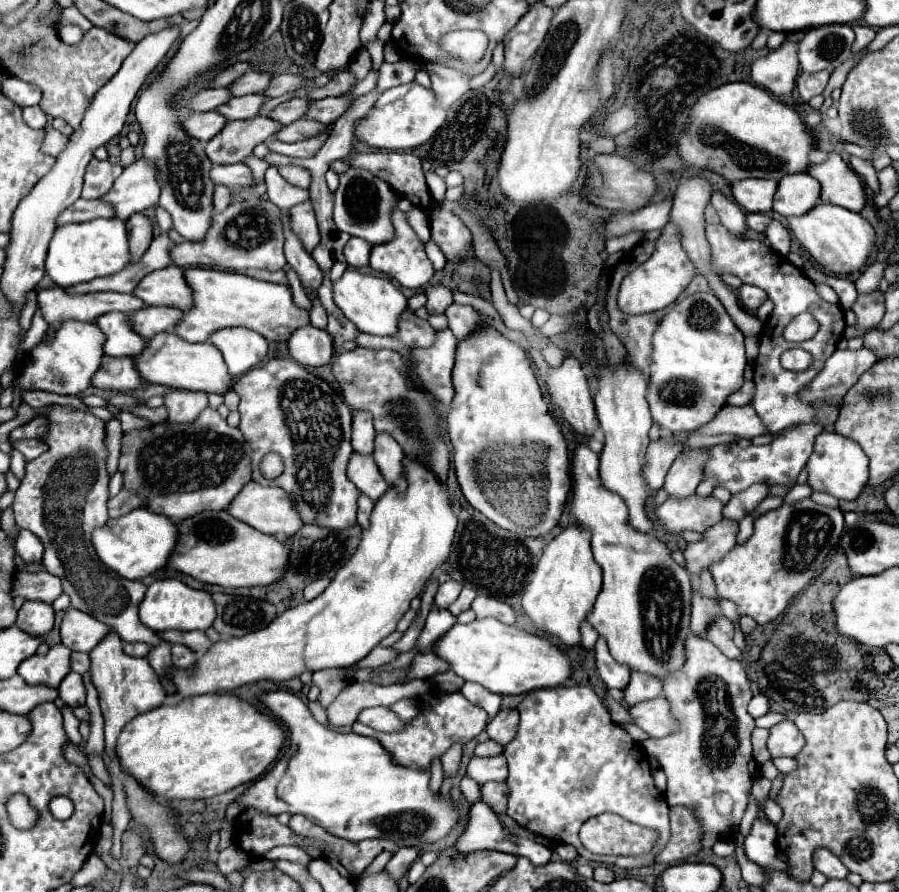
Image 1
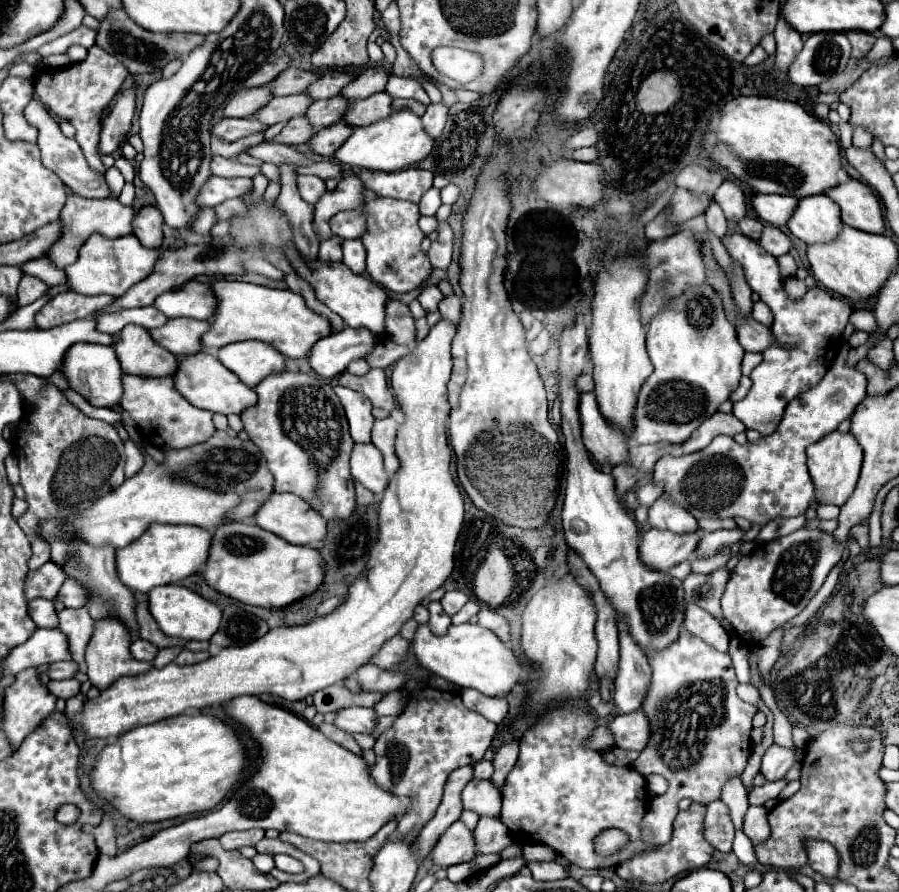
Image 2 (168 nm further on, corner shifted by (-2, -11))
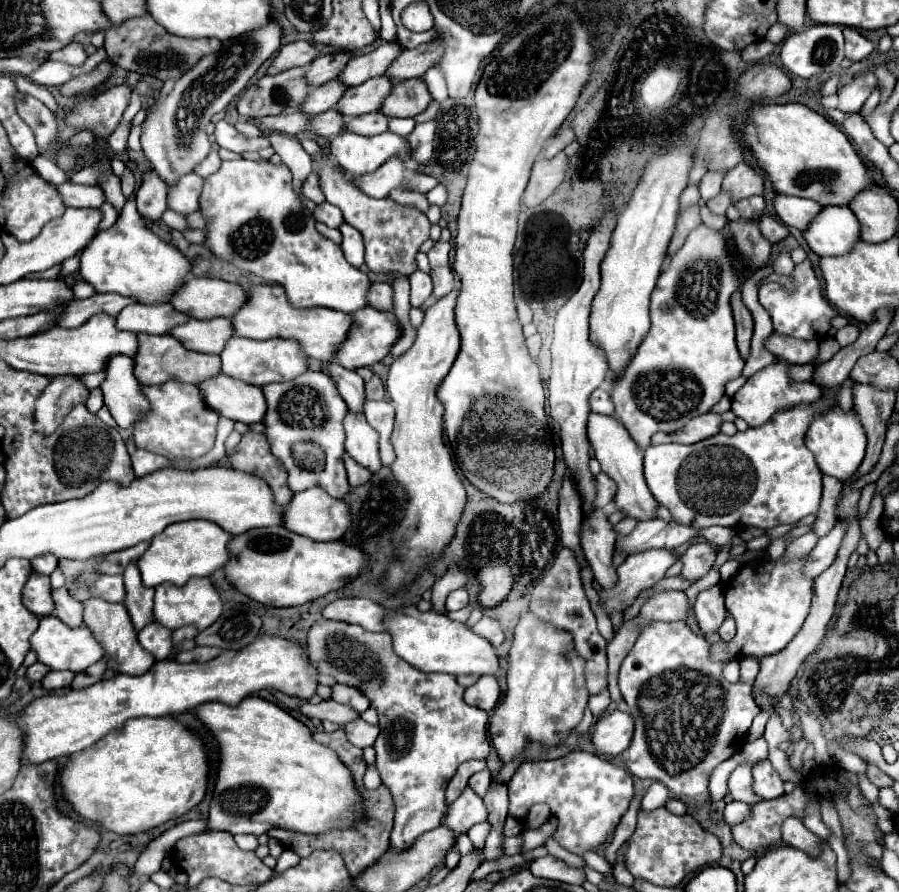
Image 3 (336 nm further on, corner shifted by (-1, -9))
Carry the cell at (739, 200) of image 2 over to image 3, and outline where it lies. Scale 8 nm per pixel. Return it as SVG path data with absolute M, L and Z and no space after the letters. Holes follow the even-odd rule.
M738 163L734 169L730 169L724 175L722 181L722 191L728 191L732 197L732 203L752 197L752 195L762 195L764 189L764 177L760 171L750 167L748 163Z

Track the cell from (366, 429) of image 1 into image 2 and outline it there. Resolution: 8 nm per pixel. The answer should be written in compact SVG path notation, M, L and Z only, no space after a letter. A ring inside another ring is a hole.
M335 387L337 397L341 399L341 405L345 407L349 427L351 427L351 437L355 443L369 443L371 441L371 427L373 427L373 415L371 415L371 403L365 395L359 395L353 389Z

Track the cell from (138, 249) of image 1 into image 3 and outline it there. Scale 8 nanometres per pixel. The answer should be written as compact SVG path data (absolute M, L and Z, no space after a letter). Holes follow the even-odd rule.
M154 171L144 173L142 185L136 191L136 205L146 225L160 221L162 213L168 209L168 187Z

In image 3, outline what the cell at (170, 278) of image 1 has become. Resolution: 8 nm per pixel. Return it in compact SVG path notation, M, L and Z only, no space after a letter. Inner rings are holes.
M190 277L172 297L170 305L176 311L188 313L194 319L232 317L244 303L244 289L222 279Z

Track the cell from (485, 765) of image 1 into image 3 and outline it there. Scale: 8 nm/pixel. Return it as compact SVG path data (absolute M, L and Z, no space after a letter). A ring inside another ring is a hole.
M466 787L464 793L448 807L448 813L442 823L448 825L458 837L460 833L468 831L472 825L486 821L486 817L488 817L488 809L484 809L482 797L476 797L476 793L472 793L472 789Z

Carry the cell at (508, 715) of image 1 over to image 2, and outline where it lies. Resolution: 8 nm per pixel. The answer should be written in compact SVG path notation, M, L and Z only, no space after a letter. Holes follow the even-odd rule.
M517 741L505 743L505 745L499 747L499 751L495 753L495 759L493 759L495 773L493 773L493 777L491 777L491 783L493 783L497 789L503 789L505 779L507 779L509 771L513 769L515 761L517 761L517 753L519 753L519 743L517 743Z

